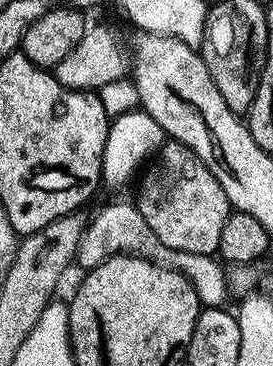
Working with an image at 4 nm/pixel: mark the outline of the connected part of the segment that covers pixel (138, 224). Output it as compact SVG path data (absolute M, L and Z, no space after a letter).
M135 202L108 203L96 216L92 215L87 220L87 227L77 247L75 262L81 263L84 269L91 269L107 259L113 259L115 255L133 255L162 269L182 273L190 281L190 285L194 285L194 293L198 293L204 307L224 307L228 297L230 298L229 276L225 268L211 255L182 253L182 249L170 249L170 245L165 245L158 238L158 233L154 233L154 229L146 225L146 217L142 217Z

